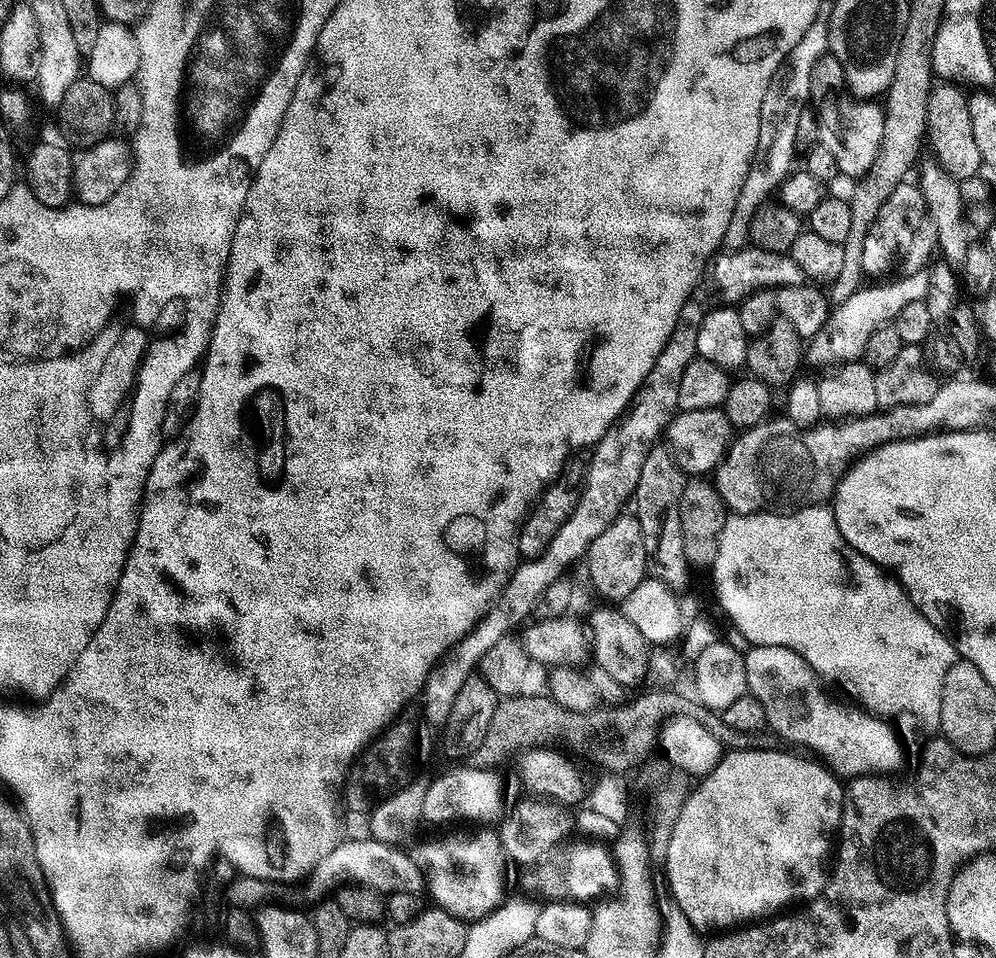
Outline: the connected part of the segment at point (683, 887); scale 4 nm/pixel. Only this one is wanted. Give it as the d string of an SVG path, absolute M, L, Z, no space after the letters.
M742 748L725 751L714 768L705 776L699 777L697 784L700 785L693 792L691 790L685 795L680 813L672 823L668 838L668 856L662 868L666 873L668 889L673 899L681 907L682 913L686 914L686 918L692 923L696 932L700 934L706 934L706 932L707 934L720 934L725 930L732 930L737 926L744 926L764 917L775 917L781 910L787 909L784 908L787 904L797 903L796 905L799 905L801 902L811 902L823 892L825 884L830 879L830 853L834 848L834 837L840 827L840 815L844 809L845 785L841 783L836 772L831 768L807 755L797 754L795 751L792 751L793 753L776 751L772 748L762 750Z

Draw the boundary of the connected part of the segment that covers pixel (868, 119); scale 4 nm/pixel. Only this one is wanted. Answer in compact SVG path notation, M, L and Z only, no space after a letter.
M825 54L816 63L812 75L812 87L824 91L818 103L817 122L820 135L819 143L834 156L841 177L856 176L863 178L871 171L880 153L880 143L884 133L885 109L872 98L857 98L846 91L844 70L838 58Z

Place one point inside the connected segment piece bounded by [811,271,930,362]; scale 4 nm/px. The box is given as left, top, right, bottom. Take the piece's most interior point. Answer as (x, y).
(849, 325)

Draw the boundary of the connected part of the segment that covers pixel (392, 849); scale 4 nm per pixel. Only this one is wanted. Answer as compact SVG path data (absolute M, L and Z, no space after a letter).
M365 838L365 840L341 839L340 844L334 846L334 850L330 850L330 854L326 854L326 858L322 858L316 871L311 873L311 880L313 886L320 892L326 891L330 884L336 886L341 882L358 884L381 894L401 892L414 897L419 897L420 891L423 893L426 888L422 870L418 870L414 858L410 858L403 847L384 844L381 840L371 838Z

